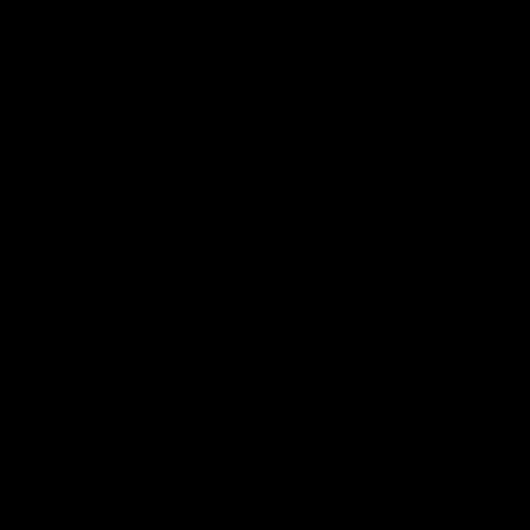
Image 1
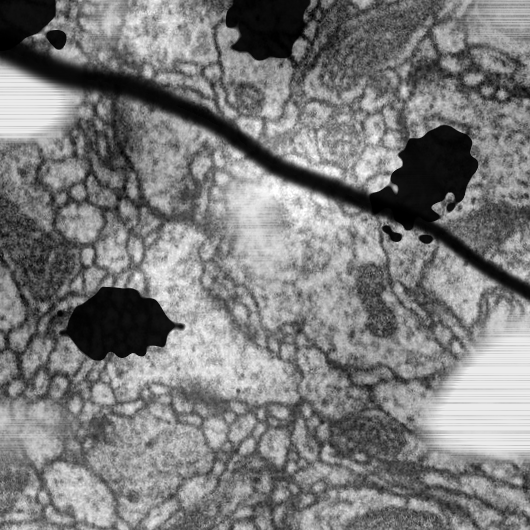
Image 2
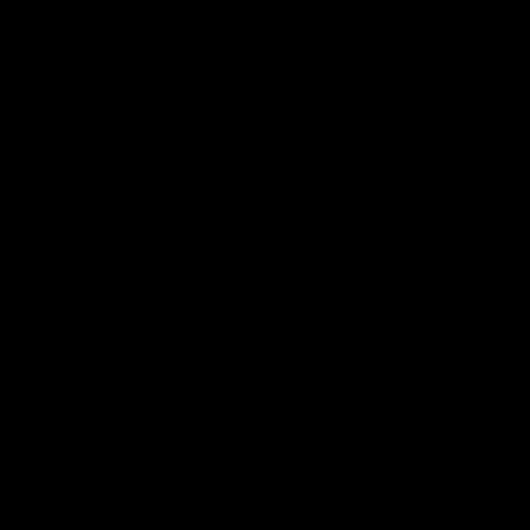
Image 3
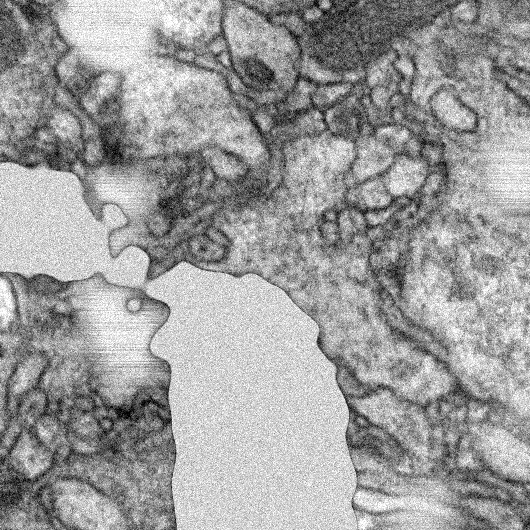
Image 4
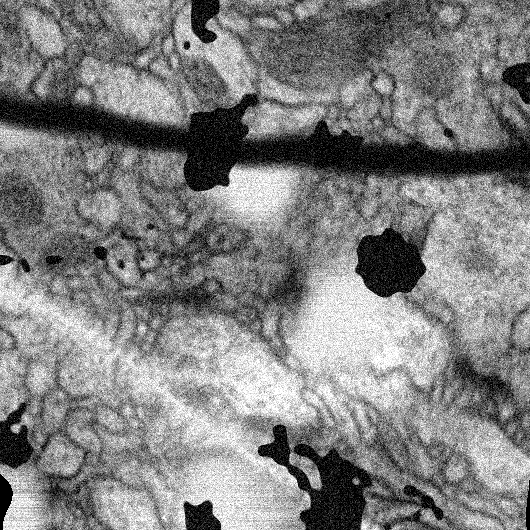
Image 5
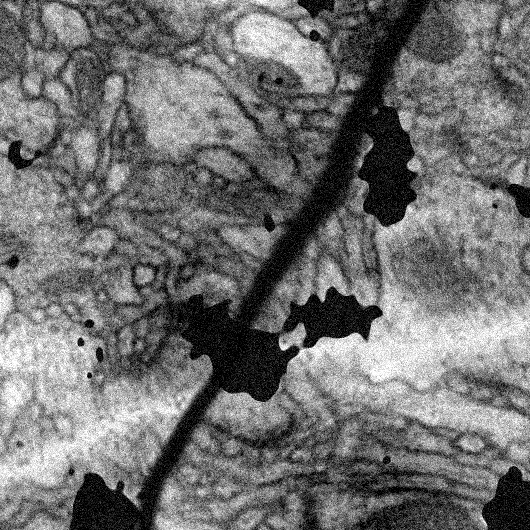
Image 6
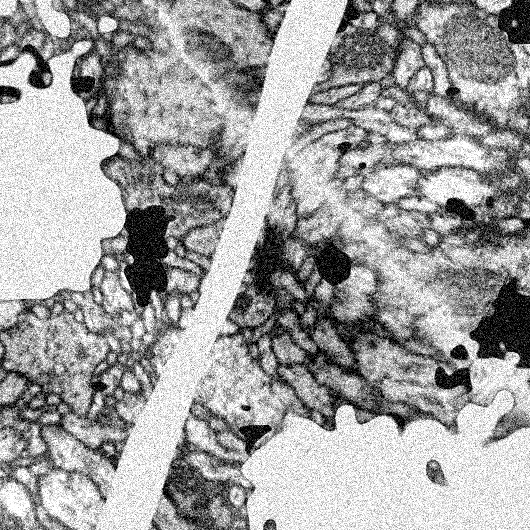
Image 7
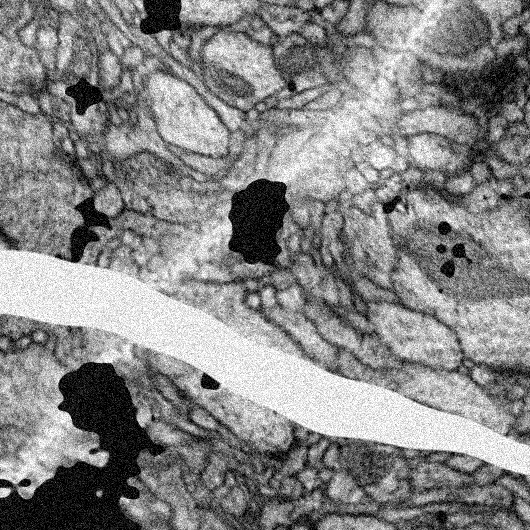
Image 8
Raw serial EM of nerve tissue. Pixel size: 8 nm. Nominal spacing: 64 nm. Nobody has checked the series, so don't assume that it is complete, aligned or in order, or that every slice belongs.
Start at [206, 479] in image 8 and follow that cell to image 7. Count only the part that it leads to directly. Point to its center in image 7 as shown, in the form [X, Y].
[237, 496]

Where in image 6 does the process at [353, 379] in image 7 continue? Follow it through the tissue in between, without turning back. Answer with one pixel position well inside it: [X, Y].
[351, 390]

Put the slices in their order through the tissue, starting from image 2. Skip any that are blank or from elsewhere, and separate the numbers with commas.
2, 4, 5, 6, 7, 8

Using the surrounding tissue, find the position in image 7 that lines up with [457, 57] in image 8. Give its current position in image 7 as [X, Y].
[485, 84]

